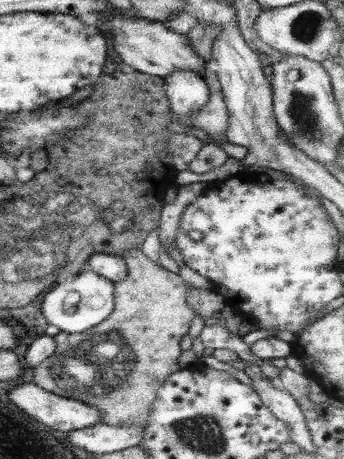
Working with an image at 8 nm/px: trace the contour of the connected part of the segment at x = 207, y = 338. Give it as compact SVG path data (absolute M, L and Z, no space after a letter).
M225 324L205 325L200 333L200 338L206 348L214 348L214 350L230 350L235 352L240 360L248 363L256 363L260 365L264 360L256 358L248 345L242 339L238 332L232 333Z

